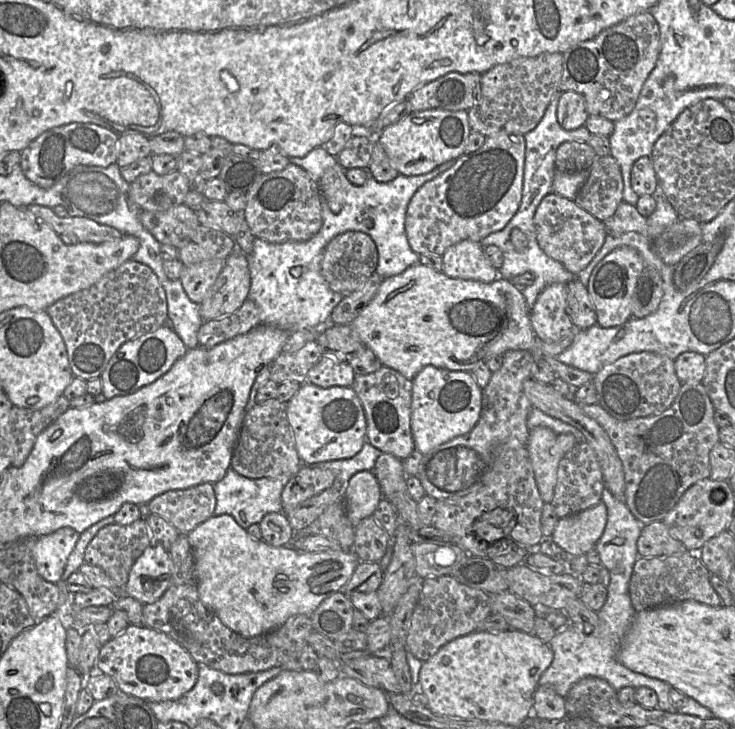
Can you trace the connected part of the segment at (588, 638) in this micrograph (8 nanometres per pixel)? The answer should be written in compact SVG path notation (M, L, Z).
M606 487L603 489L601 500L607 508L607 522L594 549L600 555L600 566L609 571L610 584L607 588L607 599L597 612L599 624L591 634L584 634L574 625L569 624L564 630L556 633L549 643L554 653L553 662L540 677L539 685L551 686L560 696L565 698L575 683L585 677L593 676L606 680L617 692L624 687L650 688L658 696L657 708L670 713L678 712L678 709L670 701L669 693L672 689L670 684L634 672L625 667L618 659L619 649L636 615L629 594L629 582L633 566L639 557L637 541L645 524L631 513L626 502L616 499Z

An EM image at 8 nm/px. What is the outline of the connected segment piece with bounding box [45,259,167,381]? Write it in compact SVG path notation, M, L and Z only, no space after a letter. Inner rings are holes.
M129 259L87 289L52 304L45 310L61 334L75 377L89 381L99 378L118 348L128 340L150 333L167 324L165 291L155 273L145 264Z

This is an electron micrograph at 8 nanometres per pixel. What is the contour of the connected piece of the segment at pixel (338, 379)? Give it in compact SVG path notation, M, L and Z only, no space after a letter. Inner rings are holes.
M323 354L308 371L306 382L322 388L352 387L355 376L355 372L347 361L341 361L336 356Z

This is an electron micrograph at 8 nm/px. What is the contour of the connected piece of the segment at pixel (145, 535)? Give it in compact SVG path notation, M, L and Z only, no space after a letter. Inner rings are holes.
M139 518L128 525L113 523L100 529L90 541L85 550L84 561L100 567L118 586L125 587L133 564L150 545L151 533L146 519Z

